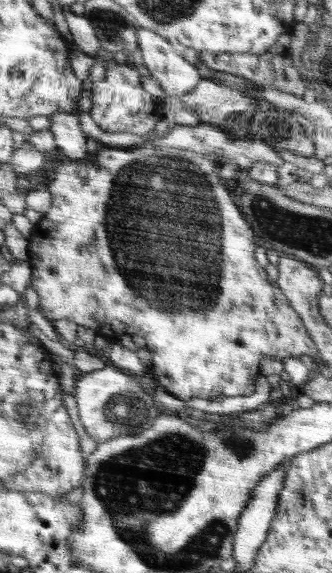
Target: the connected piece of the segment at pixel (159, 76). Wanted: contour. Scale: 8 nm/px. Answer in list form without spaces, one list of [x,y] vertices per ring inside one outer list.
[[[139,27],[136,32],[138,40],[138,50],[142,56],[142,64],[147,68],[148,75],[153,79],[159,80],[161,88],[164,90],[166,96],[180,97],[187,91],[190,91],[195,85],[204,80],[199,75],[195,65],[191,65],[181,54],[181,51],[174,47],[168,40],[162,36]]]

